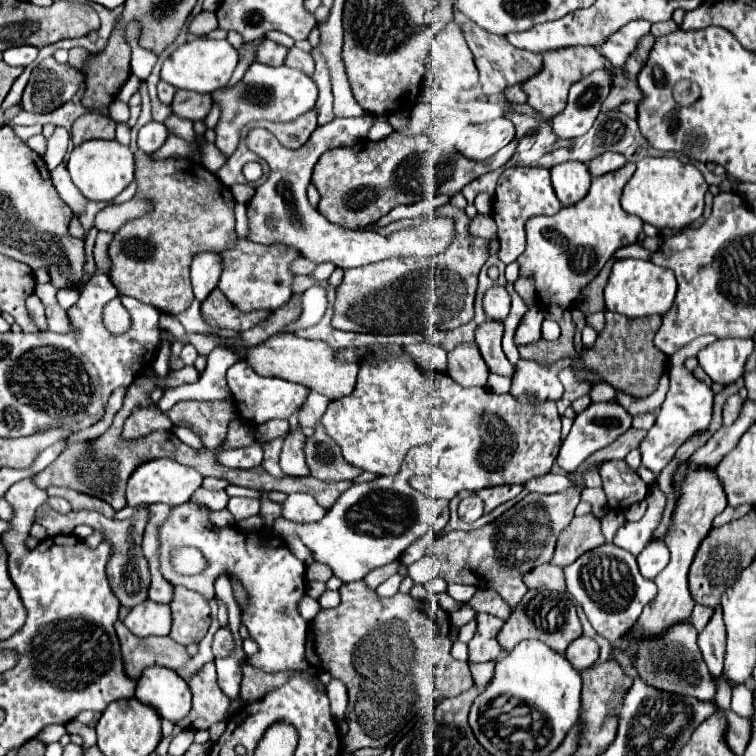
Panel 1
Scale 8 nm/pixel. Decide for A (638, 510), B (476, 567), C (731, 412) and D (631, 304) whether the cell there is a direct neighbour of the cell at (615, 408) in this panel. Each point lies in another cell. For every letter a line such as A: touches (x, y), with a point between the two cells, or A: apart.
A: apart
B: touches (600, 448)
C: apart
D: apart

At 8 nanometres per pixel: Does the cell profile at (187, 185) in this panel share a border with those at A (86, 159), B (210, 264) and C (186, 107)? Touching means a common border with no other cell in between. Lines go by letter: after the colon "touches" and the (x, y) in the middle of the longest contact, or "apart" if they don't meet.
A: touches (134, 166)
B: touches (191, 265)
C: apart

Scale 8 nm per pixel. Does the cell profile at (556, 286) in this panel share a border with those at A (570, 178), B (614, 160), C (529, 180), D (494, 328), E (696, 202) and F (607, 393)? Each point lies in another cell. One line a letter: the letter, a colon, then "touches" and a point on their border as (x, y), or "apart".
A: touches (582, 198)
B: touches (611, 171)
C: touches (525, 229)
D: apart
E: touches (621, 195)
F: apart

